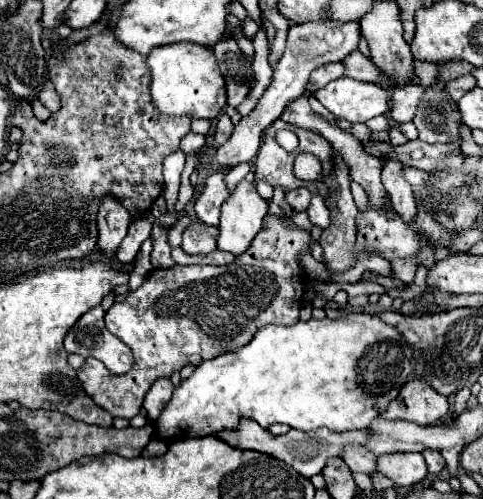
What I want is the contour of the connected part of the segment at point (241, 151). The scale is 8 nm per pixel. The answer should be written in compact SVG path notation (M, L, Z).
M309 21L309 23L303 23L303 25L293 25L289 29L285 53L283 53L283 57L279 59L279 63L273 71L271 85L267 87L267 91L259 99L257 107L235 125L229 141L225 145L221 145L209 157L209 167L215 171L215 169L221 169L221 167L235 167L239 163L249 163L259 151L263 129L269 127L273 121L277 121L281 117L285 105L305 91L311 71L317 69L323 63L343 61L353 49L357 49L359 39L361 39L361 33L359 33L359 23L357 21L349 21L349 23L311 23Z

